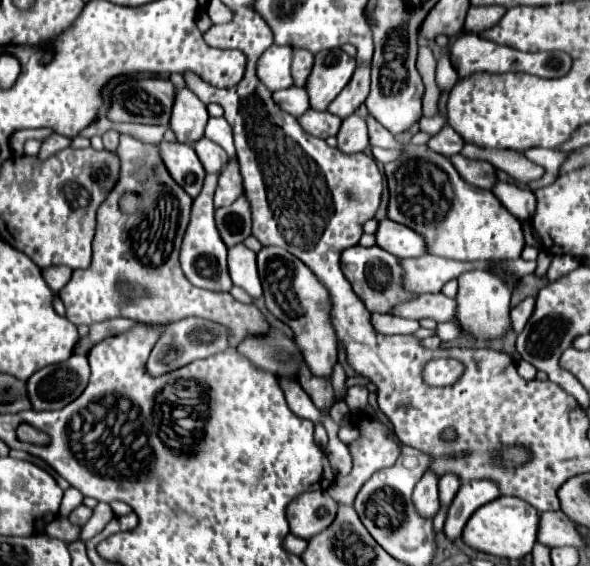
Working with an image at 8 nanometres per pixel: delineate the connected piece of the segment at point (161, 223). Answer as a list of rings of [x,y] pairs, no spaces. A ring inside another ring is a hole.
[[[123,133],[119,147],[117,147],[117,155],[121,159],[121,175],[119,175],[119,183],[113,189],[113,193],[109,193],[109,197],[97,211],[97,231],[95,231],[95,239],[93,239],[93,261],[87,269],[73,271],[69,283],[59,291],[59,297],[65,305],[65,317],[75,325],[95,325],[95,323],[101,323],[101,321],[107,321],[113,317],[127,317],[127,319],[133,319],[133,321],[145,323],[145,325],[161,325],[161,323],[179,321],[185,317],[203,317],[203,319],[217,321],[217,323],[229,327],[231,349],[235,349],[235,345],[241,339],[245,339],[247,335],[265,333],[269,323],[253,303],[245,305],[245,303],[235,301],[229,293],[199,289],[199,287],[191,285],[187,281],[187,277],[183,275],[181,265],[179,265],[179,249],[181,249],[183,233],[189,225],[193,199],[189,199],[189,195],[183,191],[183,187],[179,187],[173,181],[173,177],[169,175],[169,171],[165,169],[165,163],[161,161],[161,155],[159,155],[159,147],[151,145],[151,143],[143,143],[143,141]],[[129,193],[141,197],[141,211],[125,215],[125,211],[121,211],[119,205],[121,205],[121,199]],[[123,283],[131,285],[131,287],[141,287],[143,295],[141,297],[125,295],[119,289]]]

